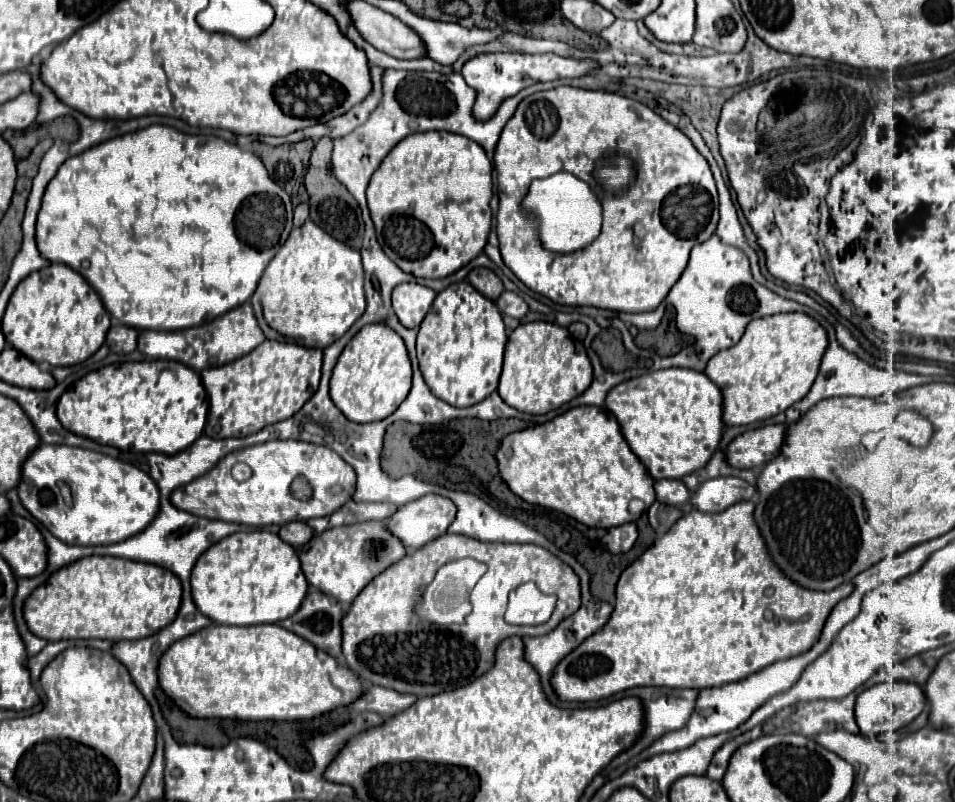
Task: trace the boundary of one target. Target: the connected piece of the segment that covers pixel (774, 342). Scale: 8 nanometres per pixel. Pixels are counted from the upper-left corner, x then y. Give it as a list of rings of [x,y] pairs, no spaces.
[[[802,312],[752,320],[740,342],[712,356],[704,370],[722,392],[724,426],[744,426],[766,420],[802,400],[816,380],[826,346],[828,338],[824,328]]]

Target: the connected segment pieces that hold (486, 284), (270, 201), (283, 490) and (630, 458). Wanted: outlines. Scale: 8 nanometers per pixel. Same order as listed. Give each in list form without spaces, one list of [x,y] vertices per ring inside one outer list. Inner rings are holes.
[[[474,268],[474,270],[468,274],[468,282],[470,282],[480,294],[484,294],[484,296],[490,298],[490,300],[496,300],[496,298],[502,294],[502,290],[504,290],[500,278],[498,278],[492,270],[488,270],[488,268]]]
[[[154,124],[92,146],[90,150],[68,158],[68,162],[60,166],[42,198],[42,208],[36,222],[36,244],[40,256],[44,256],[46,260],[68,264],[78,274],[82,274],[92,284],[92,288],[96,288],[110,316],[114,316],[122,324],[140,330],[182,330],[210,322],[212,318],[244,304],[254,294],[264,268],[280,250],[282,242],[286,242],[292,230],[292,210],[294,208],[290,196],[268,176],[268,170],[256,154],[240,150],[236,144],[230,144],[218,136],[192,136],[170,126]]]
[[[270,440],[226,454],[208,474],[176,488],[170,502],[184,512],[210,520],[226,520],[246,526],[282,526],[294,520],[310,520],[336,512],[344,502],[352,498],[354,486],[354,470],[330,448],[298,440]],[[238,462],[248,464],[252,470],[252,476],[244,482],[234,480],[230,474],[232,466]],[[298,474],[304,476],[312,488],[312,498],[308,500],[298,500],[292,496],[290,484],[298,478]]]
[[[576,406],[546,424],[508,434],[496,450],[496,462],[500,478],[516,496],[592,528],[612,528],[636,520],[628,510],[628,502],[634,498],[646,506],[656,500],[654,480],[628,448],[616,418],[600,406]]]

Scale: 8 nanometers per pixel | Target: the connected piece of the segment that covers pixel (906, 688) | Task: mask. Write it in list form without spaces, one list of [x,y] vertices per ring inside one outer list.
[[[892,682],[892,684],[874,684],[866,688],[856,698],[856,722],[864,736],[878,736],[886,732],[898,732],[910,724],[926,706],[922,690],[914,682]]]

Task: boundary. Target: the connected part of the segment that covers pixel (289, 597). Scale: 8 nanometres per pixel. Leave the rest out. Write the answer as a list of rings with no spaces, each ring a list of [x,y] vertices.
[[[254,530],[234,532],[210,546],[194,564],[190,574],[192,600],[196,608],[216,624],[274,624],[292,616],[308,592],[300,560],[292,546],[276,534]]]

